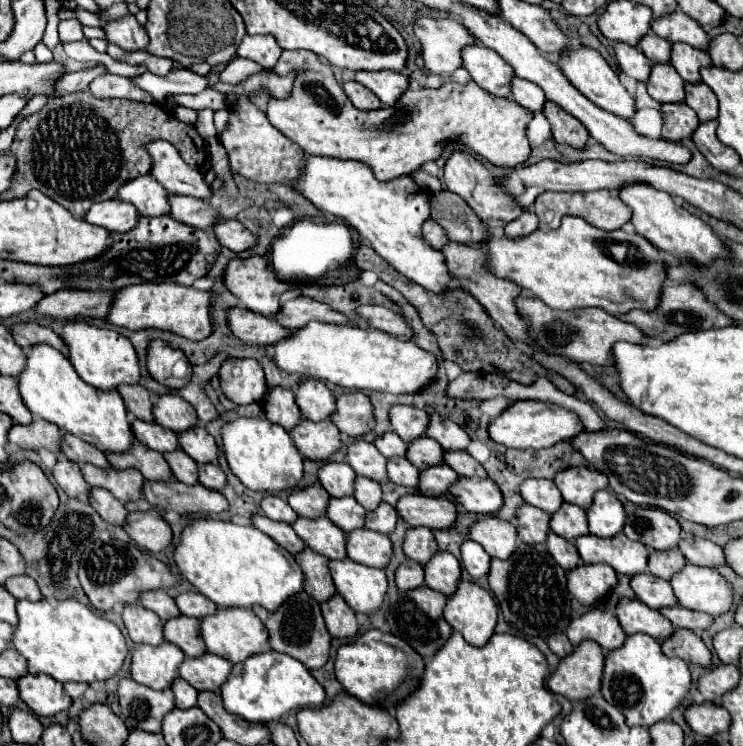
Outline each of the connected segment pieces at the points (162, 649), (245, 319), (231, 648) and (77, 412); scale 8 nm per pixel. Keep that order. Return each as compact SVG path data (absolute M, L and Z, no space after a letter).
M170 642L160 646L140 644L132 652L132 678L154 690L168 690L178 678L178 668L184 662L186 654Z
M228 308L228 328L230 332L248 344L276 344L276 340L280 340L280 336L286 336L290 330L280 328L280 324L276 324L276 320L266 318L262 314L254 314L246 308Z
M246 608L218 610L214 616L206 616L202 620L202 638L210 654L222 656L230 660L232 664L242 664L242 660L248 660L250 656L260 654L264 650L270 650L266 626L260 622L260 618L252 610L246 610Z
M52 346L28 350L28 364L18 378L18 388L24 404L34 416L56 424L102 452L124 454L136 440L122 396L118 392L96 392L76 374L72 362Z

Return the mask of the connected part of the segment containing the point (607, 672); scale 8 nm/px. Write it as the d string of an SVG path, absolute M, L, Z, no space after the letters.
M648 634L628 636L622 648L606 654L602 696L624 714L628 726L650 728L660 720L668 720L684 702L690 688L692 676L688 664L684 660L664 656L660 644Z

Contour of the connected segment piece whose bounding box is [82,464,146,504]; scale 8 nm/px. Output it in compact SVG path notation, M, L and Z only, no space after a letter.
M82 466L82 474L84 480L92 486L92 488L104 488L108 492L112 492L120 502L134 502L142 498L142 486L144 486L144 476L136 470L114 470L112 472L104 472L102 468L96 466Z

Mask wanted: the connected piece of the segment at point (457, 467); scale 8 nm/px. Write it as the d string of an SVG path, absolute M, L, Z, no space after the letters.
M446 452L444 460L458 476L466 478L486 478L486 470L468 452Z

